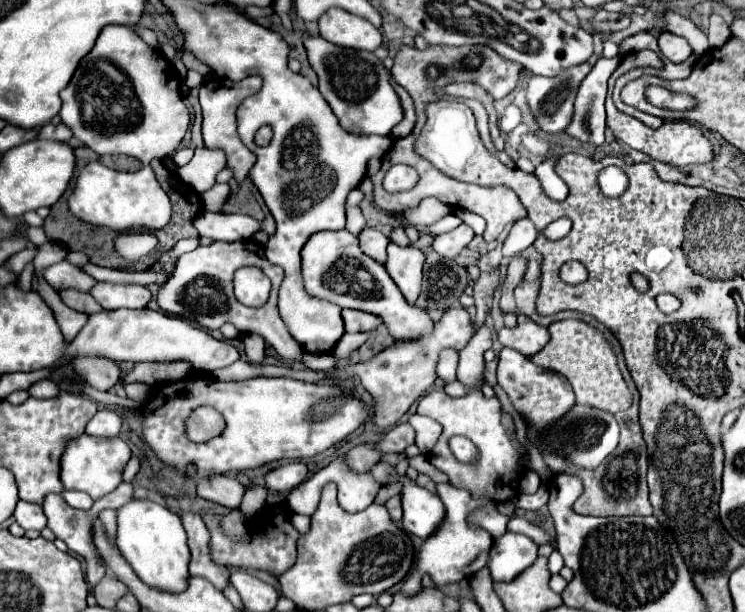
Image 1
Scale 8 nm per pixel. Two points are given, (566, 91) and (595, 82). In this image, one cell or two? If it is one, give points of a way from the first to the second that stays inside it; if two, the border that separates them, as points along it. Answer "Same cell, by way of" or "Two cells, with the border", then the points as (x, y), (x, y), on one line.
Two cells, with the border (565, 131), (574, 116), (578, 89), (593, 67)

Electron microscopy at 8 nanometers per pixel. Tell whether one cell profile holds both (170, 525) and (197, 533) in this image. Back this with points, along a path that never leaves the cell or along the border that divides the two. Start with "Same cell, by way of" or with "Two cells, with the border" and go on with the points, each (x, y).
Two cells, with the border (181, 516), (182, 525), (184, 526), (184, 529), (187, 533), (187, 544), (190, 550), (189, 574)

